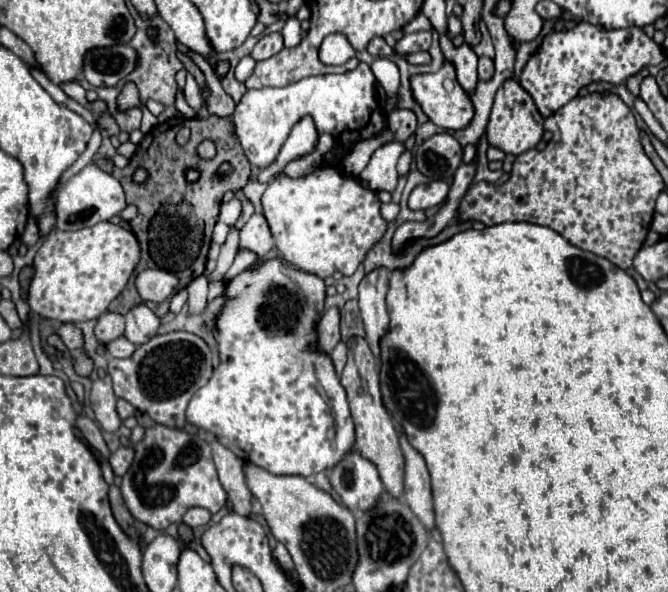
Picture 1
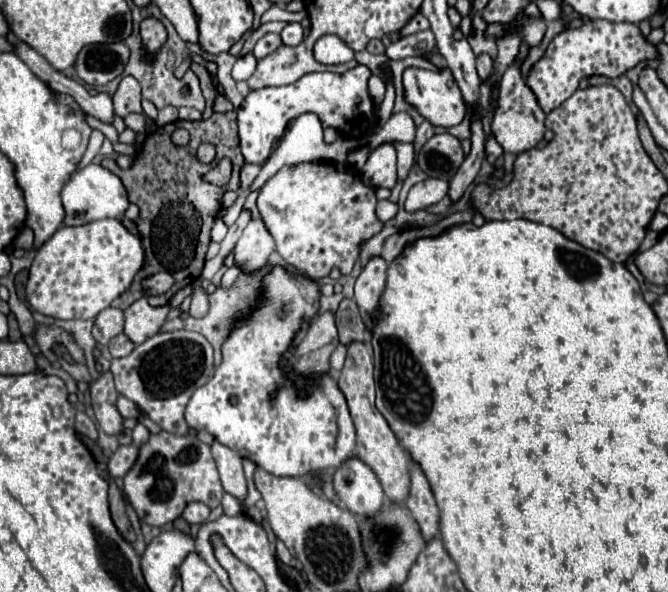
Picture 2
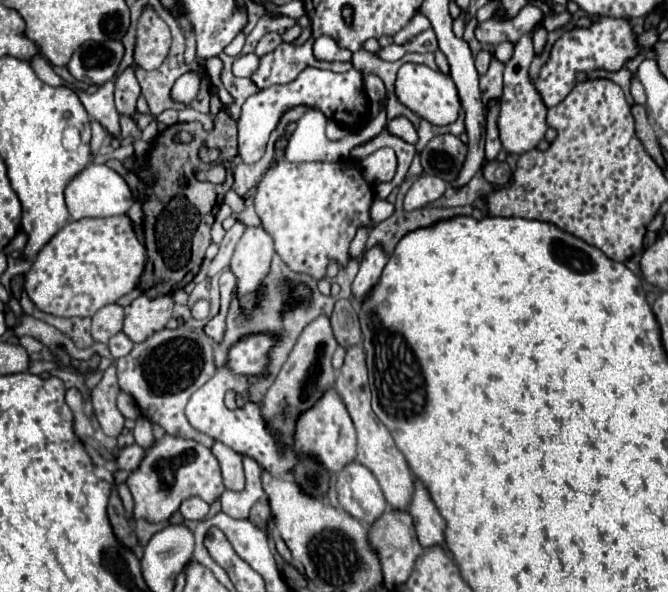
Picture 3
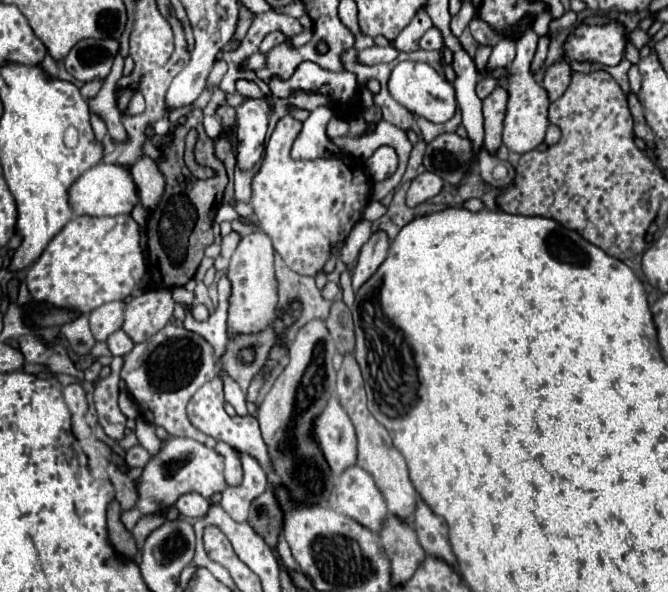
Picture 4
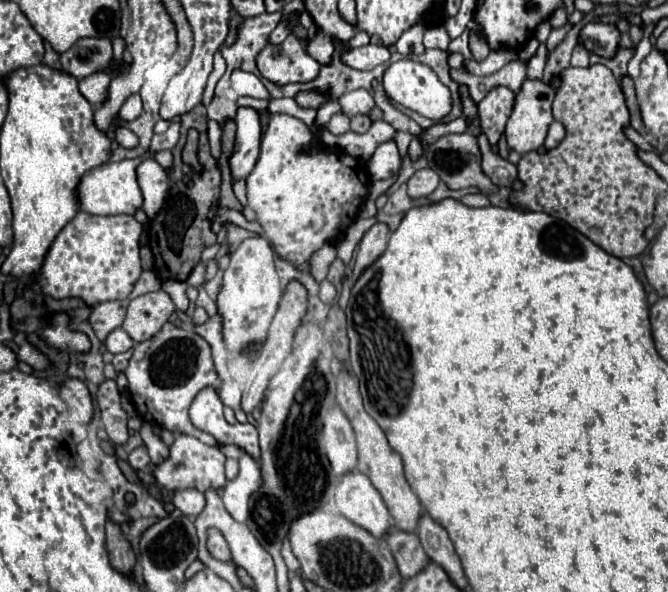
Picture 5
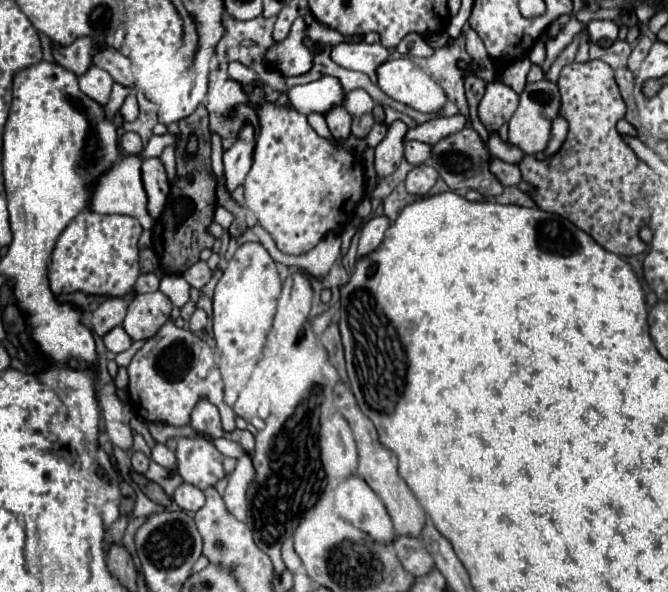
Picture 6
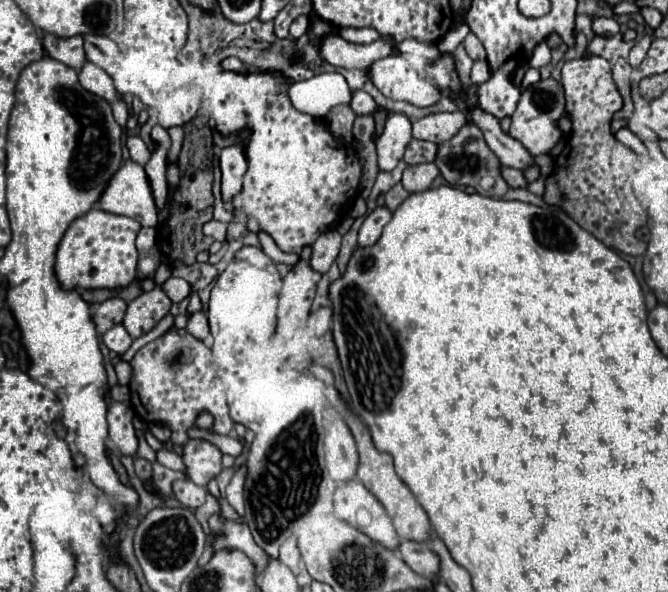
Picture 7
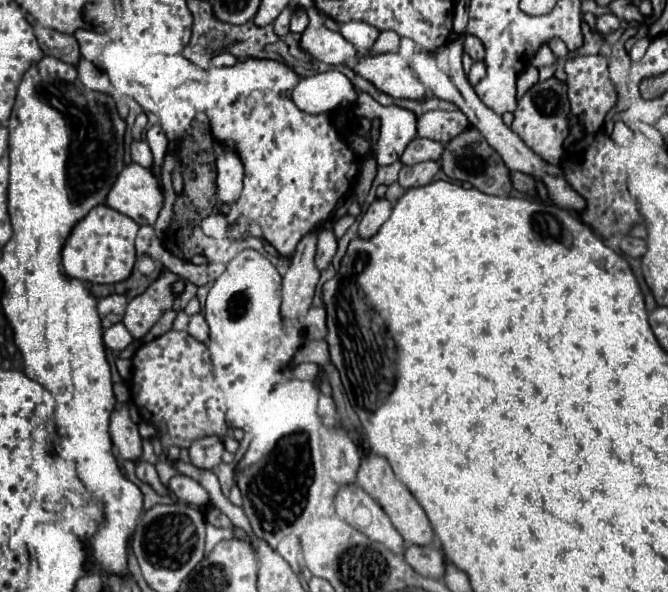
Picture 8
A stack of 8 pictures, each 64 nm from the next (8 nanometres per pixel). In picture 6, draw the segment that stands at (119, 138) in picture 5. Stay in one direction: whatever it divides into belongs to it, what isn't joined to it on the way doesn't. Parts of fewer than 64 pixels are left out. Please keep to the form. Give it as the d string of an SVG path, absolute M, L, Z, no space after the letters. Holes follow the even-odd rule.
M126 132L122 138L120 138L120 144L122 144L122 148L128 152L128 154L132 154L132 156L140 156L142 154L142 140L140 140L140 136L136 134L136 132Z

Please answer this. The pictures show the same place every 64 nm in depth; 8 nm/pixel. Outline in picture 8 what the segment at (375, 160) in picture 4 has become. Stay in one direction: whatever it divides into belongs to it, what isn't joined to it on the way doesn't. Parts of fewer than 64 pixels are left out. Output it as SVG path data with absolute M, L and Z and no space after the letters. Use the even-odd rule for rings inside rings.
M362 92L356 100L356 115L380 120L380 138L376 142L378 166L400 160L404 148L416 138L416 114L396 104L382 106L370 94Z

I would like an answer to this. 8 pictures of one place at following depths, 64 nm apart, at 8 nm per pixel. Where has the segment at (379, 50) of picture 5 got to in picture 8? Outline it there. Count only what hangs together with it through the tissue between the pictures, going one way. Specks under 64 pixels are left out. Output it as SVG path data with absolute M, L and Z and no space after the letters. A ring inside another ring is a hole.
M314 6L308 8L308 26L300 34L300 48L324 64L344 64L352 56L354 46L344 40L340 32L324 26L326 16ZM384 30L380 32L376 44L370 48L372 54L380 54L380 52L394 52L394 32L392 30Z

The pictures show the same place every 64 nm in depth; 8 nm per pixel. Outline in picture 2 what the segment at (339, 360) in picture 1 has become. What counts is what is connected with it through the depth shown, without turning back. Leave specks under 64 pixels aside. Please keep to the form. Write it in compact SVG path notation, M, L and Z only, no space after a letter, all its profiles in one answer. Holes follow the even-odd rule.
M340 344L340 346L332 352L332 360L330 360L330 364L332 364L332 374L338 374L338 372L342 370L344 358L346 358L346 346Z

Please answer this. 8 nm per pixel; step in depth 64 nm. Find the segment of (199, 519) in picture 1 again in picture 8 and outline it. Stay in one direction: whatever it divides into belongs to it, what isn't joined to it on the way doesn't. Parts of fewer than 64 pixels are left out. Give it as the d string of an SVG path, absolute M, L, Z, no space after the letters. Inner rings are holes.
M176 474L174 478L170 478L170 490L174 492L174 496L178 500L184 500L188 504L196 504L196 506L206 506L208 500L208 492L192 478L184 476L184 474Z

